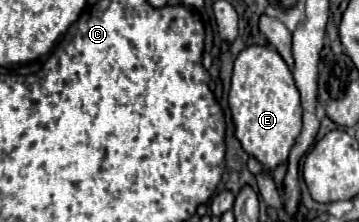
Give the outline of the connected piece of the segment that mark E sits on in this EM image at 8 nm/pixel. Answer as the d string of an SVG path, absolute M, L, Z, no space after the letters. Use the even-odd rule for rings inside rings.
M254 45L236 57L228 103L234 121L234 135L242 149L256 157L266 171L274 171L278 165L286 163L294 139L300 133L302 107L292 73L274 47Z

